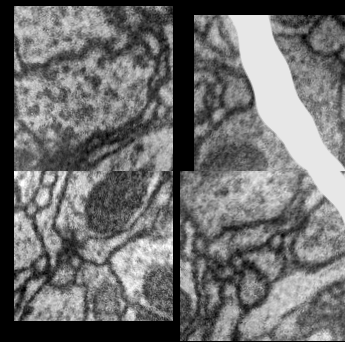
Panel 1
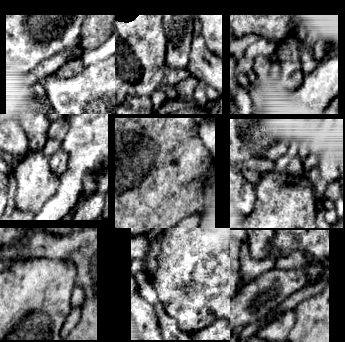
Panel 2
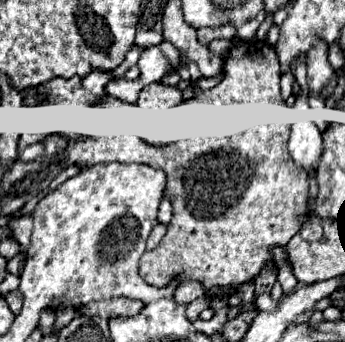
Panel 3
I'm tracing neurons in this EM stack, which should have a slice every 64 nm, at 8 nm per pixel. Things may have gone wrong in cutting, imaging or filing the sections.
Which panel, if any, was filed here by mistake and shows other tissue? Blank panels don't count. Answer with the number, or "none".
none

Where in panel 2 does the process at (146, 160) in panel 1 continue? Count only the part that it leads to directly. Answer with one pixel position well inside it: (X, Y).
(7, 331)

